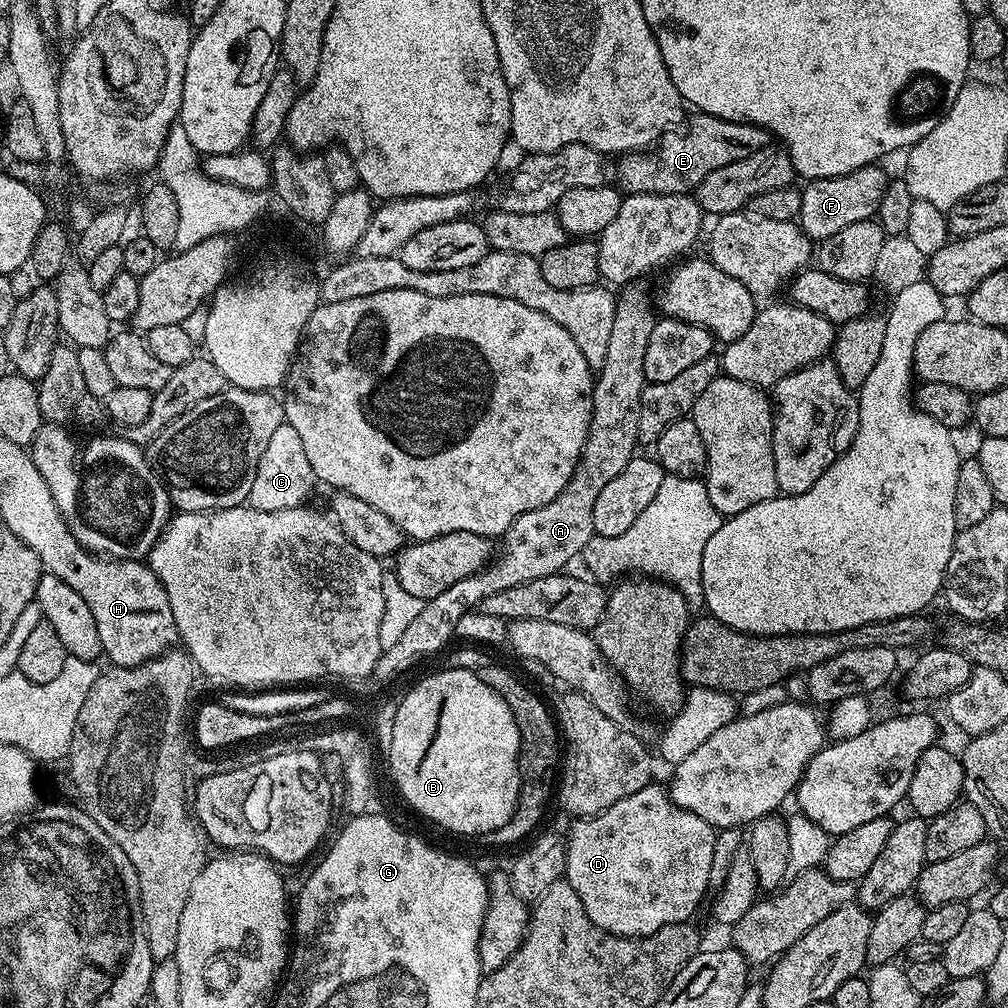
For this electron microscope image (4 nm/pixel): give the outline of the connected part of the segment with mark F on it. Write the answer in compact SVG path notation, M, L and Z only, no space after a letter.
M879 163L867 164L858 170L850 170L850 174L809 180L803 185L798 223L809 240L825 240L830 238L830 234L838 234L838 230L845 226L854 226L854 222L873 219L879 213L882 194L886 194L890 179L889 173L884 173L880 167Z

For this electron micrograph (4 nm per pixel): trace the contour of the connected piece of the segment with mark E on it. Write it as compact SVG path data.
M705 112L693 117L679 130L665 132L655 146L643 152L623 153L614 164L615 183L628 194L691 193L706 174L714 174L714 170L730 166L730 162L742 162L742 158L750 158L750 154L758 154L758 150L769 147L770 133L764 128L714 118Z

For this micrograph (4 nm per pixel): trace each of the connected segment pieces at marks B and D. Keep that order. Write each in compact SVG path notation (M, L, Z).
M444 668L440 676L418 681L398 701L402 710L396 715L396 740L393 750L386 755L386 768L389 773L392 771L392 780L401 798L418 815L460 836L484 838L506 826L520 798L520 731L504 699L480 680L479 671Z
M659 783L647 784L638 794L630 794L630 798L622 798L622 802L614 802L606 810L596 816L576 818L571 821L572 829L566 835L566 862L564 863L564 876L570 886L574 886L574 894L582 898L582 906L586 906L586 914L590 914L590 922L604 932L615 936L653 936L662 926L667 924L683 924L693 919L692 915L700 908L704 895L710 891L710 862L714 862L714 842L717 829L708 824L698 814L690 814L690 810L682 810L671 798L667 787L659 788Z

